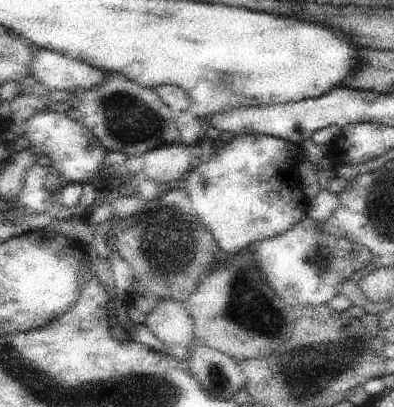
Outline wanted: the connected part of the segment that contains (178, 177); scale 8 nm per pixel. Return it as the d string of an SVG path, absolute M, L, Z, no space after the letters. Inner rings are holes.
M164 143L144 154L143 172L148 179L166 185L187 179L195 163L186 144Z

